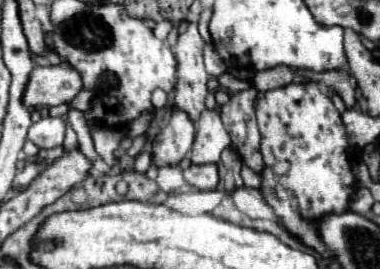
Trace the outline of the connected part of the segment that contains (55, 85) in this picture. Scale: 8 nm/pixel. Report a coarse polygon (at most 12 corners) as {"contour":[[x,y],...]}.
{"contour":[[36,66],[24,90],[28,108],[70,102],[82,90],[68,66]]}

